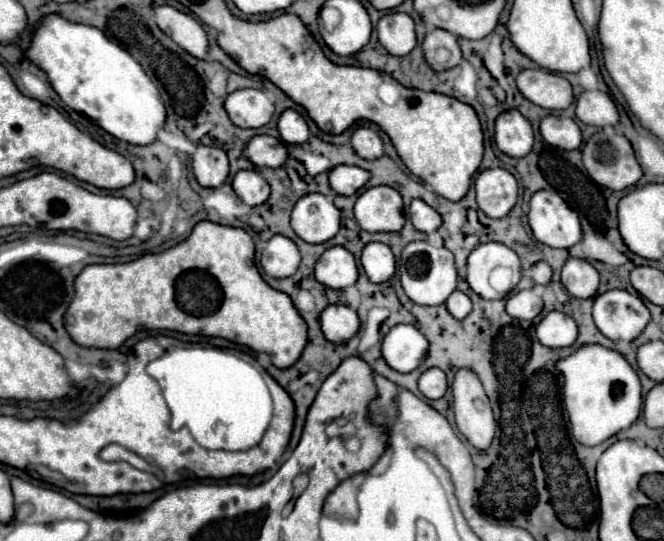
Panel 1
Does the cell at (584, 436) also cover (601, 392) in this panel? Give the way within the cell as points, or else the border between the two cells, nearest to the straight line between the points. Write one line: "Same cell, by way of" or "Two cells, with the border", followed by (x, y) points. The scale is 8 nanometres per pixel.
Same cell, by way of (596, 414)

